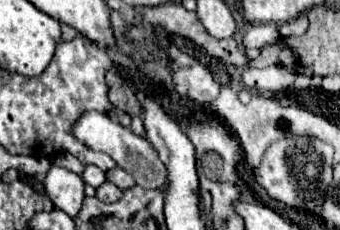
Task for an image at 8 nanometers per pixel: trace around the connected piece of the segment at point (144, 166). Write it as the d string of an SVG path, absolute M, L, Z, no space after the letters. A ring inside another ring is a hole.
M99 111L83 113L83 117L73 127L73 135L79 141L87 143L91 149L111 155L121 169L125 169L127 173L131 173L135 177L139 187L143 187L143 189L159 189L159 163L163 163L163 161L159 159L155 147L151 147L151 143L145 137L135 135L131 129L123 127L121 123L113 121L109 115L99 113Z

